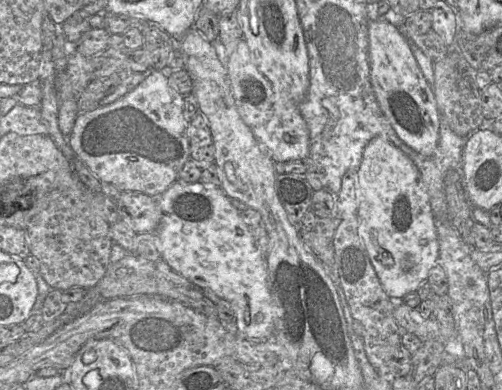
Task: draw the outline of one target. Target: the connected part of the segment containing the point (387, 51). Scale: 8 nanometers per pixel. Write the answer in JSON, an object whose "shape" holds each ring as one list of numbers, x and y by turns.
{"shape":[[384,19,368,25,371,83,380,109,397,136,416,152,431,157,440,136,440,114,432,87,425,79,402,30]]}

